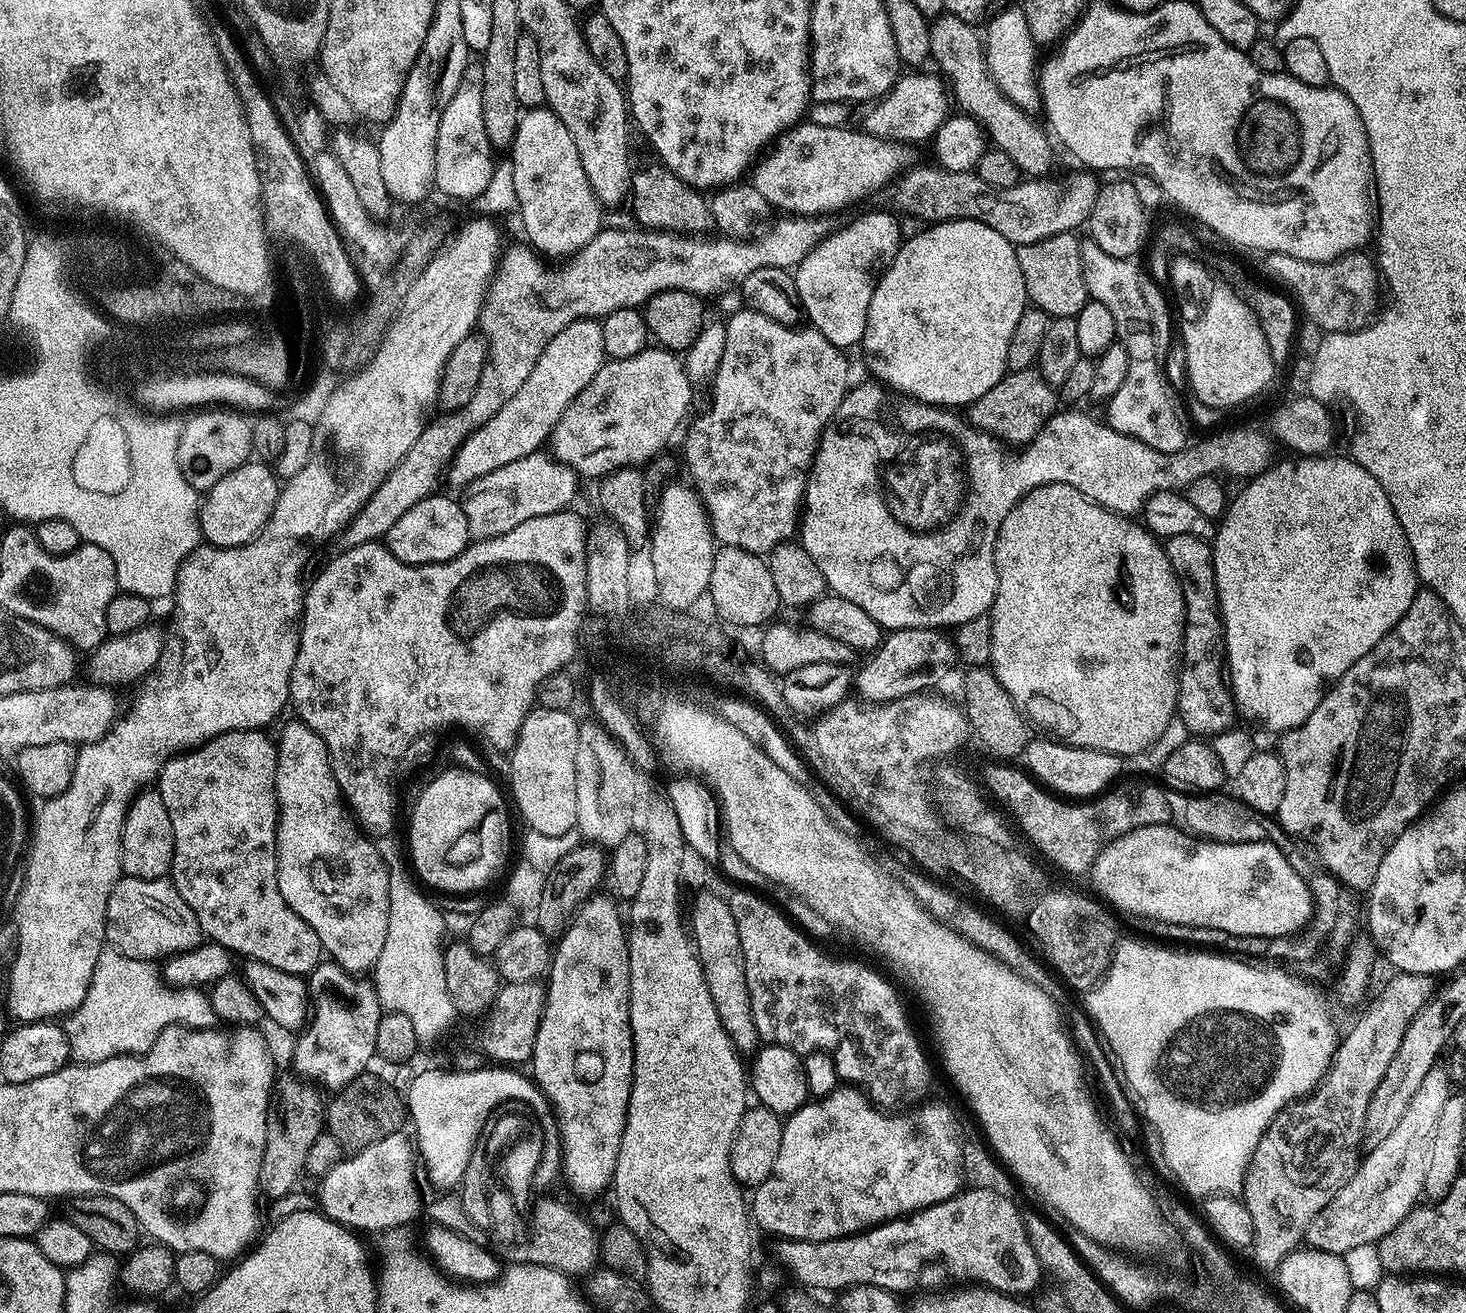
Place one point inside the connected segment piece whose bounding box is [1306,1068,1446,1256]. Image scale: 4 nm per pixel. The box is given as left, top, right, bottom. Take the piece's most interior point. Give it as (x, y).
(1386, 1187)

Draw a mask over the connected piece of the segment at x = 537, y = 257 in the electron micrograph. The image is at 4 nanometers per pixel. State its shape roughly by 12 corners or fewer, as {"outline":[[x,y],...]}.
{"outline":[[815,223],[704,240],[605,227],[563,262],[505,247],[474,398],[429,419],[342,534],[383,541],[575,320],[795,269]]}

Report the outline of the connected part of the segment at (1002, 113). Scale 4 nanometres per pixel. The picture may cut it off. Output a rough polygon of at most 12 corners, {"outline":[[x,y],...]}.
{"outline":[[947,11],[928,29],[931,63],[959,111],[1043,177],[1053,141],[998,90],[973,25]]}

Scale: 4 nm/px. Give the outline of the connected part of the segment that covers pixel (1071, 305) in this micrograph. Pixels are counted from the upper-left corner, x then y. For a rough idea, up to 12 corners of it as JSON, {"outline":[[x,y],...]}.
{"outline":[[1081,237],[1017,247],[1031,307],[1078,315],[1090,297]]}

